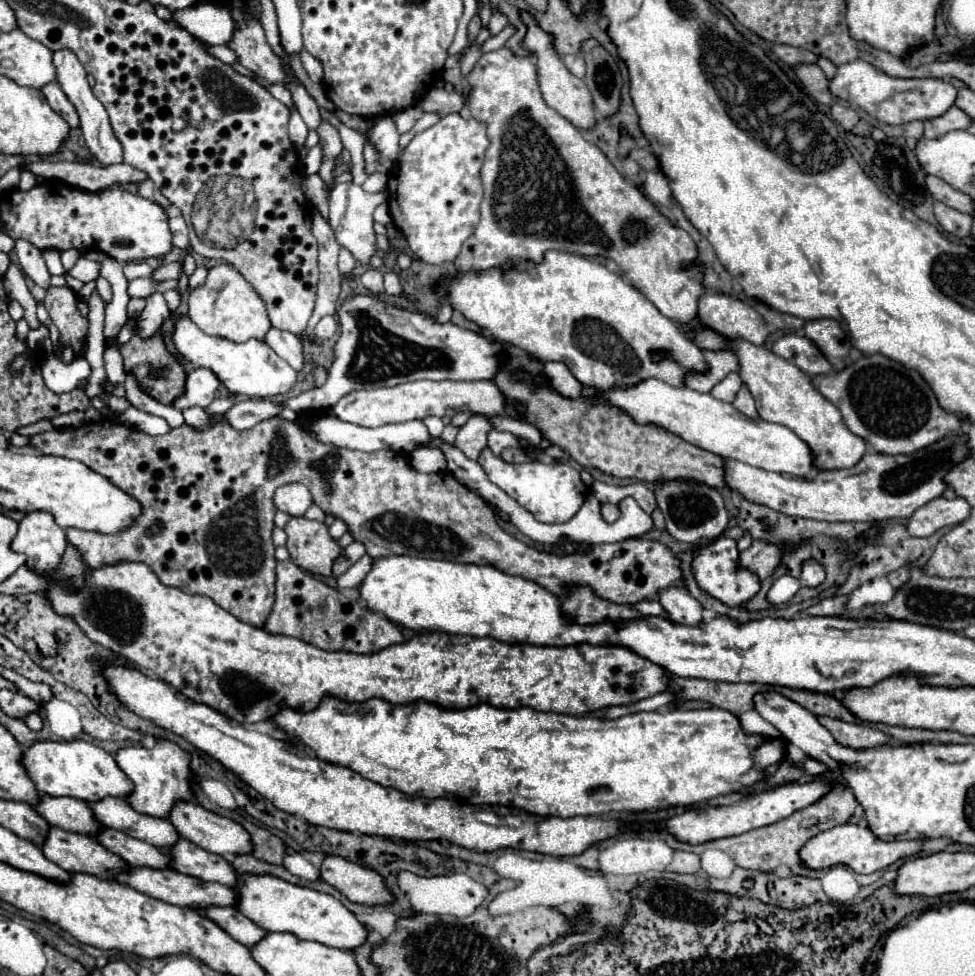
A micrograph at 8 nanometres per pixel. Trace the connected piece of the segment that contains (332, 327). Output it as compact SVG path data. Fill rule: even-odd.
M327 315L327 317L323 317L323 319L317 323L317 327L315 327L315 337L321 339L321 341L323 341L323 339L331 339L337 329L339 329L337 317L335 317L335 315Z

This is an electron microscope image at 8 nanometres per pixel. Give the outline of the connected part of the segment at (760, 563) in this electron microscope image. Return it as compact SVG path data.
M753 543L747 551L739 553L739 561L737 565L741 569L747 569L751 573L755 573L761 579L769 577L777 565L781 561L779 555L779 547L777 545L769 545L769 543Z

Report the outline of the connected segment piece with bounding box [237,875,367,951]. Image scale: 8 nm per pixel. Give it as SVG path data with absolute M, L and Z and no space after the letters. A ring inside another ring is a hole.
M239 875L239 911L267 931L293 933L299 939L353 951L367 939L367 927L335 897L309 887L299 887L271 875Z

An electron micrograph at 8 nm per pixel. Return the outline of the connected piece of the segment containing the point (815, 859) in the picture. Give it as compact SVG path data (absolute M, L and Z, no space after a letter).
M843 823L809 839L799 849L799 859L801 859L801 865L805 865L807 869L827 869L833 865L847 865L855 873L873 873L873 871L889 867L897 859L917 855L921 847L923 847L923 841L881 841L871 833L869 827Z

